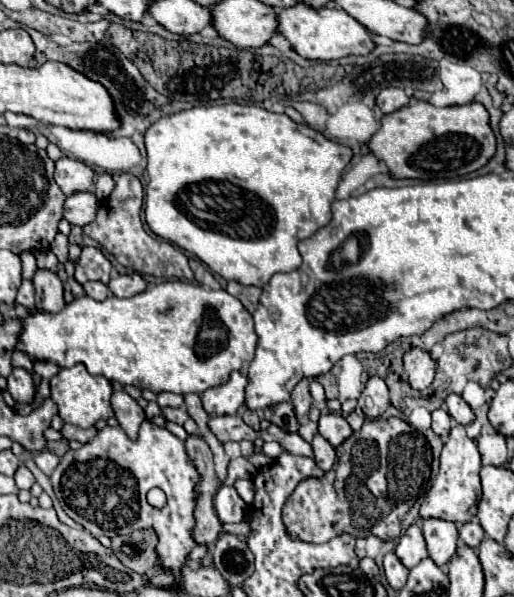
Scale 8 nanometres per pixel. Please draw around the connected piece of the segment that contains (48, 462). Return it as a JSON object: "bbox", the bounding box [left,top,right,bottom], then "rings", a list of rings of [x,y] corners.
{"bbox":[34,449,60,475],"rings":[[[44,449],[44,451],[38,451],[38,453],[34,455],[34,463],[36,463],[46,475],[52,475],[52,471],[54,471],[56,465],[60,463],[60,459],[58,459],[54,453],[50,453],[48,449]]]}

